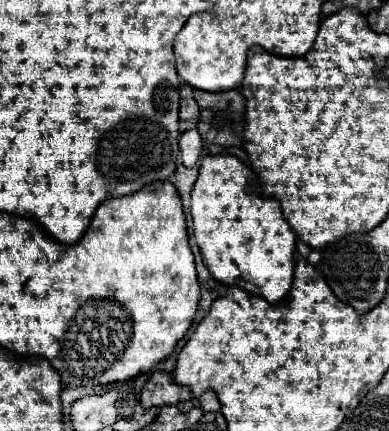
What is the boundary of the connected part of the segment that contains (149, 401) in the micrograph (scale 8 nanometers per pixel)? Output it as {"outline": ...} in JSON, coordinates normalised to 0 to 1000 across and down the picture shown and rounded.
{"outline":[[[401,861],[386,870],[380,889],[365,903],[365,940],[380,944],[416,944],[416,940],[452,940],[473,926],[473,916],[494,921],[494,907],[478,893],[458,893],[442,875],[442,865]]]}

